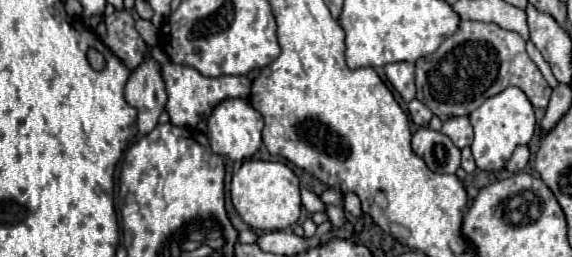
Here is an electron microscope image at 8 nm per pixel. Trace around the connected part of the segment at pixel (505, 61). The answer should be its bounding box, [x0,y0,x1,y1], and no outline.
[416,21,552,121]

